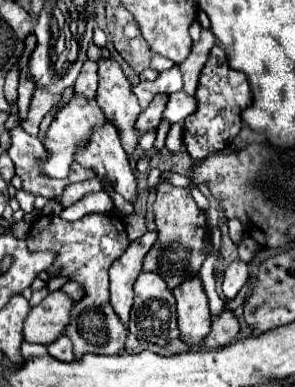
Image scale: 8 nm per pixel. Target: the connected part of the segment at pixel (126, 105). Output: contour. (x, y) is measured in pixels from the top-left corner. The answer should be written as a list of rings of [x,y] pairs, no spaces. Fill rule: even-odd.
[[[103,58],[99,60],[99,88],[97,88],[97,104],[99,108],[103,108],[103,114],[105,118],[119,130],[119,138],[121,138],[121,144],[125,148],[127,154],[133,152],[133,148],[137,146],[139,142],[139,134],[135,130],[135,120],[141,112],[137,100],[135,100],[135,94],[131,92],[133,86],[131,82],[127,80],[127,76],[123,74],[121,66],[113,60],[113,58]]]

